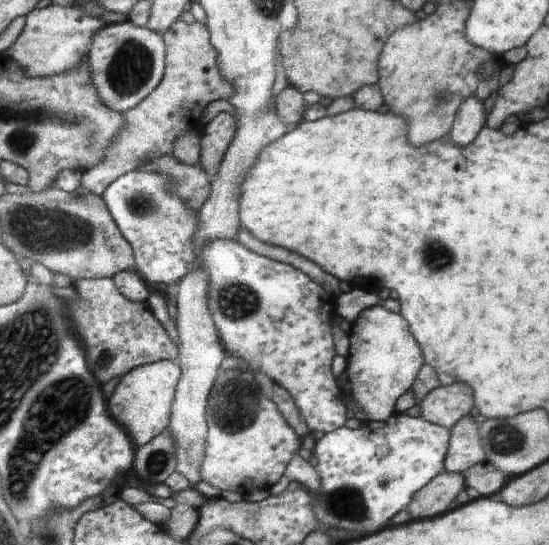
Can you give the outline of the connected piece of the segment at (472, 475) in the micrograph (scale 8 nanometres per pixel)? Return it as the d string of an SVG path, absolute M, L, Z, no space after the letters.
M488 461L474 464L465 471L467 483L480 492L480 497L496 496L497 492L507 483L508 477Z

